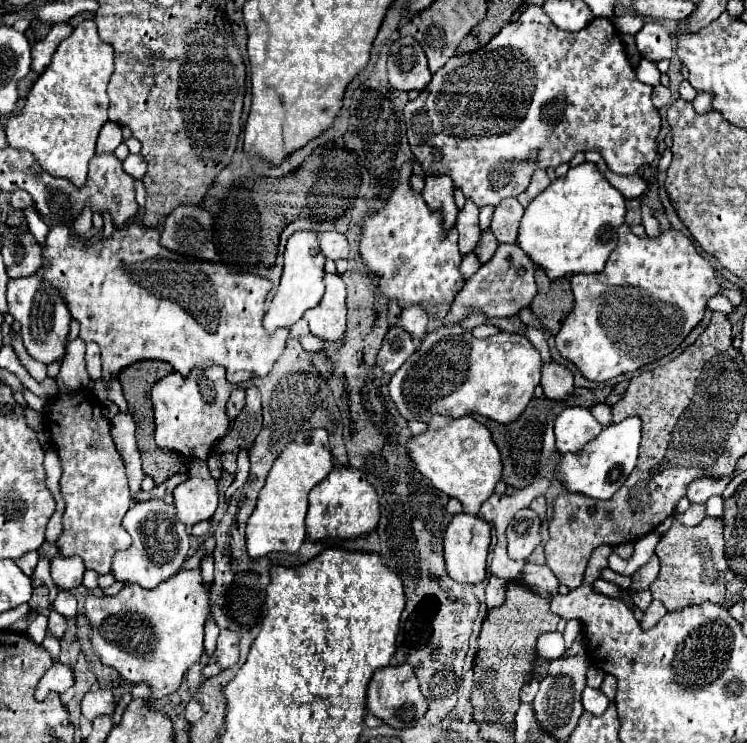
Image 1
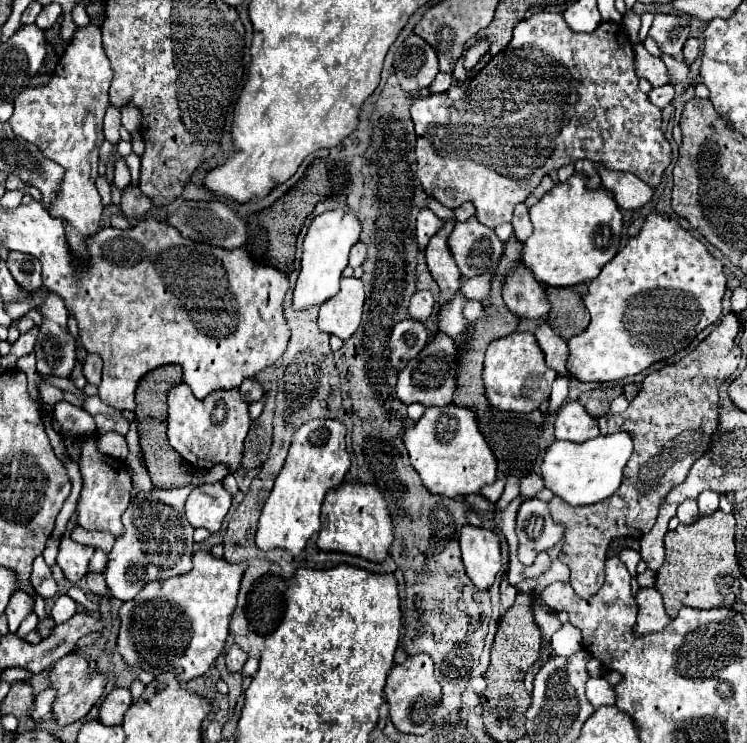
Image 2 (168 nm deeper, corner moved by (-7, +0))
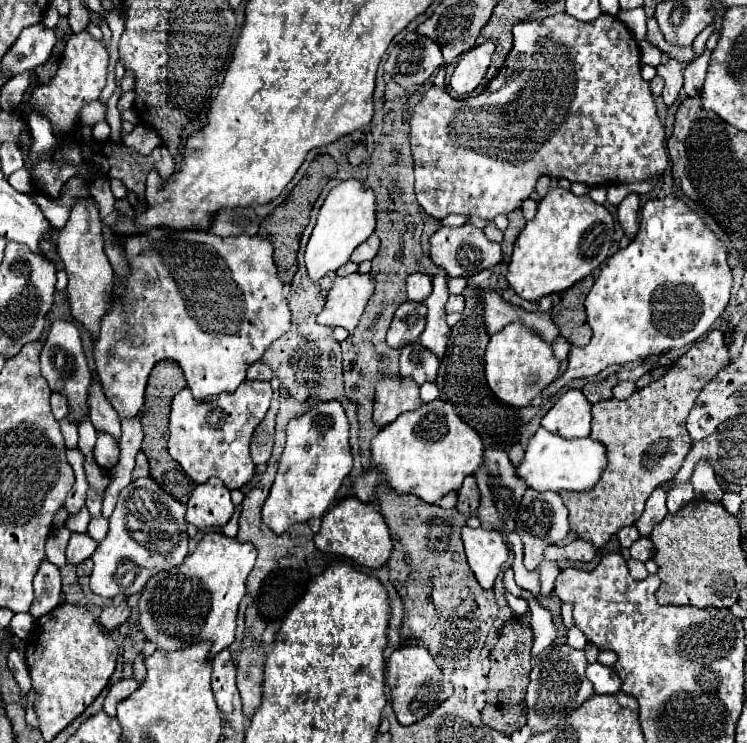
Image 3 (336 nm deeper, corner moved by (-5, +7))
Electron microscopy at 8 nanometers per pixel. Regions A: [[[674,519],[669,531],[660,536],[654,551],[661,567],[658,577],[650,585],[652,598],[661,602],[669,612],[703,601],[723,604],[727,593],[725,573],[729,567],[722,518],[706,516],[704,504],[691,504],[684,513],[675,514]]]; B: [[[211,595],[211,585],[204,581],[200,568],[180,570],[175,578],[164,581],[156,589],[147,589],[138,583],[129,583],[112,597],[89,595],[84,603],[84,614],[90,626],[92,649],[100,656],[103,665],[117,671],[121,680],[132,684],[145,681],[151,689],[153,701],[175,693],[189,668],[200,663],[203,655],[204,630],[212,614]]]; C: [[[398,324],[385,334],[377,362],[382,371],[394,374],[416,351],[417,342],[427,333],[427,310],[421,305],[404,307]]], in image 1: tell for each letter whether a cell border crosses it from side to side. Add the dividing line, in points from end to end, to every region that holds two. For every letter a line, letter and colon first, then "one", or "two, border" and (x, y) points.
A: two, border (706, 516), (695, 525), (683, 524), (679, 520), (675, 520)
B: one
C: two, border (397, 324), (402, 326), (417, 341)

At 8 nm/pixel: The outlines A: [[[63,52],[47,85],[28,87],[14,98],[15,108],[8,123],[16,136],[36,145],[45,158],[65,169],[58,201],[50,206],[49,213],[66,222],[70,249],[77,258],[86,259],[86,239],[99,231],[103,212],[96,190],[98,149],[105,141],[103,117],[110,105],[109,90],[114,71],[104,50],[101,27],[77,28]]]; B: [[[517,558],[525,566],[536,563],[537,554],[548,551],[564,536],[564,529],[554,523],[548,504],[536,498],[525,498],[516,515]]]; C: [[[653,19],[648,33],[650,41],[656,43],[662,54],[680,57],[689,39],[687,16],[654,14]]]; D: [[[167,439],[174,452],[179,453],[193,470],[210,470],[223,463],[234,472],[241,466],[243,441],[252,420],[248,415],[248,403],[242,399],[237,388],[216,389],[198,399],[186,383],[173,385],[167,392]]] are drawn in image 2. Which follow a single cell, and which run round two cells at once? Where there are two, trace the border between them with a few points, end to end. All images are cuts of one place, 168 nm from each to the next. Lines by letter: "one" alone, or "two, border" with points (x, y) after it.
A: one
B: one
C: one
D: one

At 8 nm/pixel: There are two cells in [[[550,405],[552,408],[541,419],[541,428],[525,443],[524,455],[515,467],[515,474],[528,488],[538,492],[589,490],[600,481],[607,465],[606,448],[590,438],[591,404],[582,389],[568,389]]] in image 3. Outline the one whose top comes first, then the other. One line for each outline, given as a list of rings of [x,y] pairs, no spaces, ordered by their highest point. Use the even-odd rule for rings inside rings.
[[[568,389],[554,399],[541,427],[564,438],[590,437],[591,404],[582,389]]]
[[[541,427],[525,443],[524,455],[515,467],[515,474],[528,488],[538,492],[583,491],[600,481],[606,465],[607,451],[601,442],[590,437],[564,438]]]

